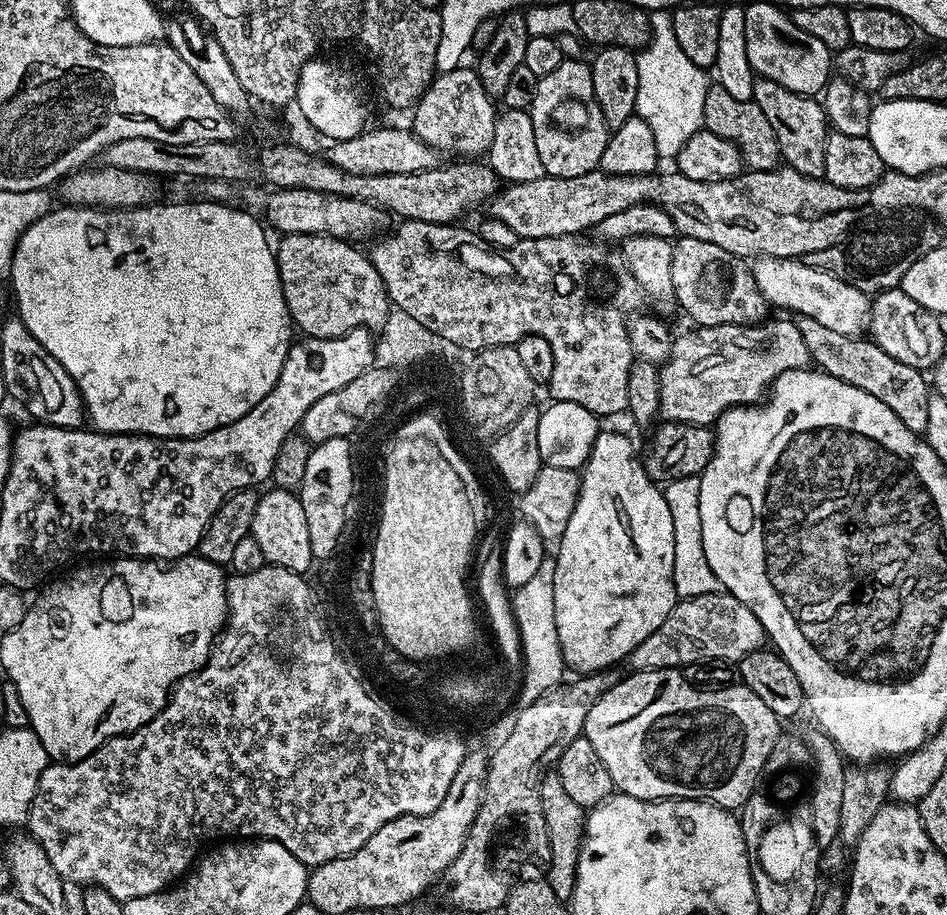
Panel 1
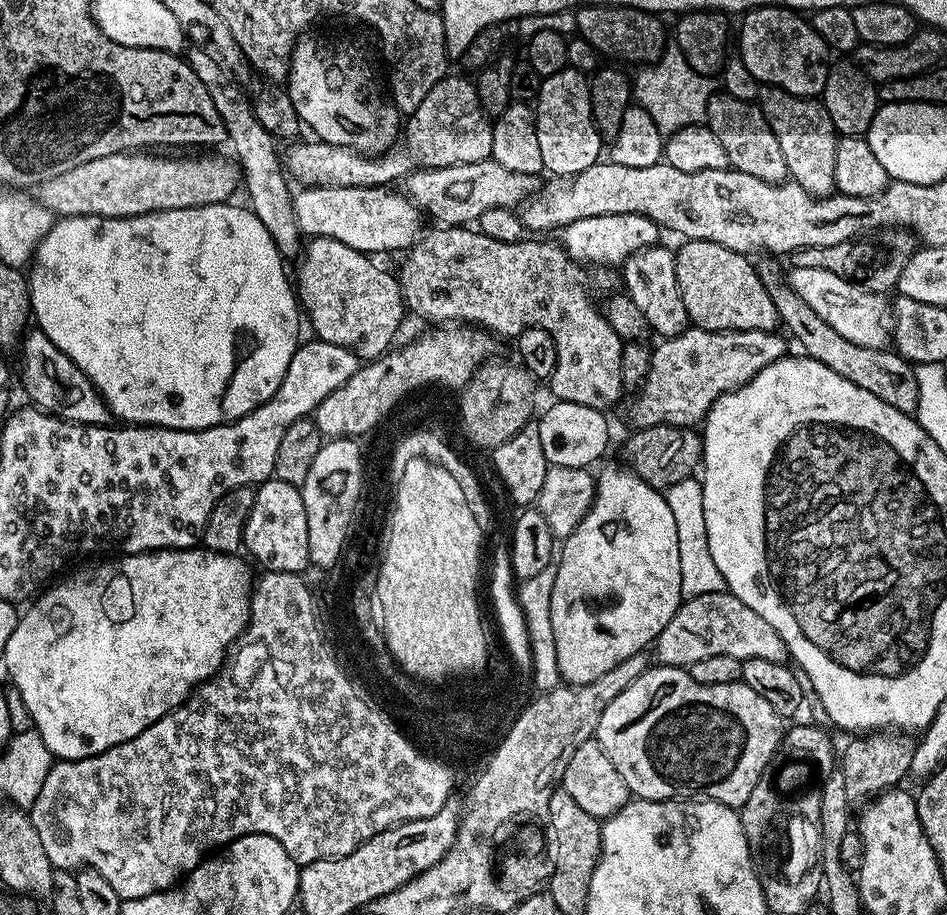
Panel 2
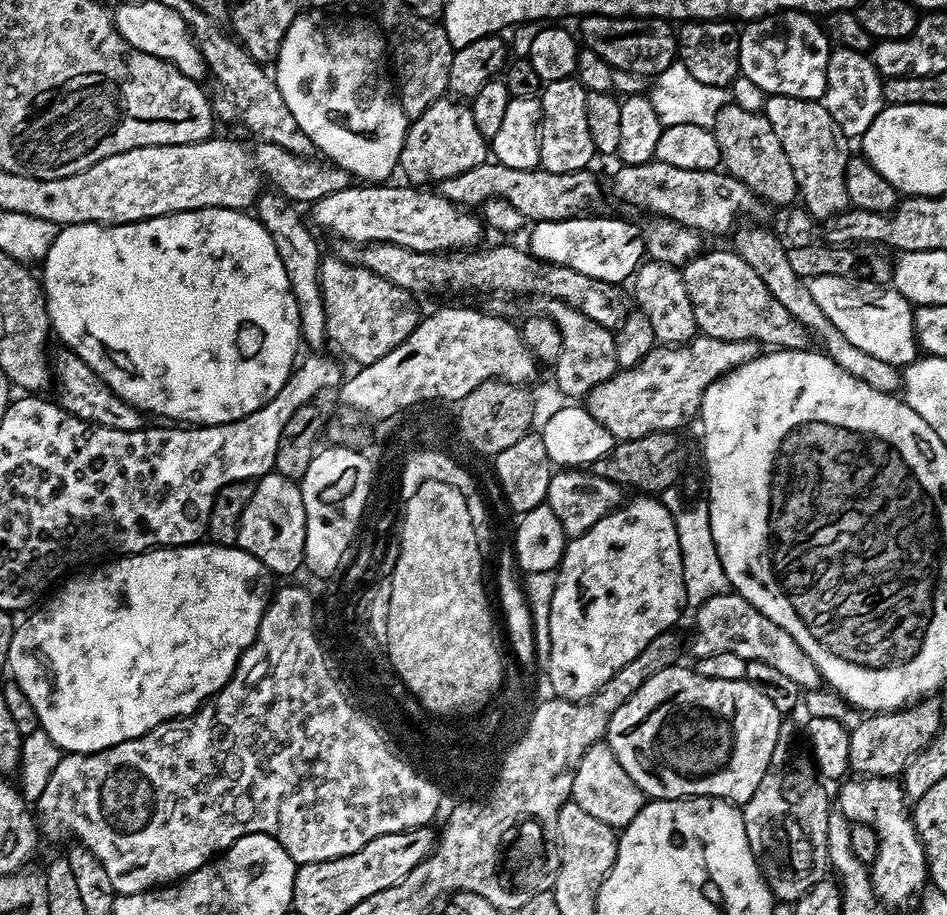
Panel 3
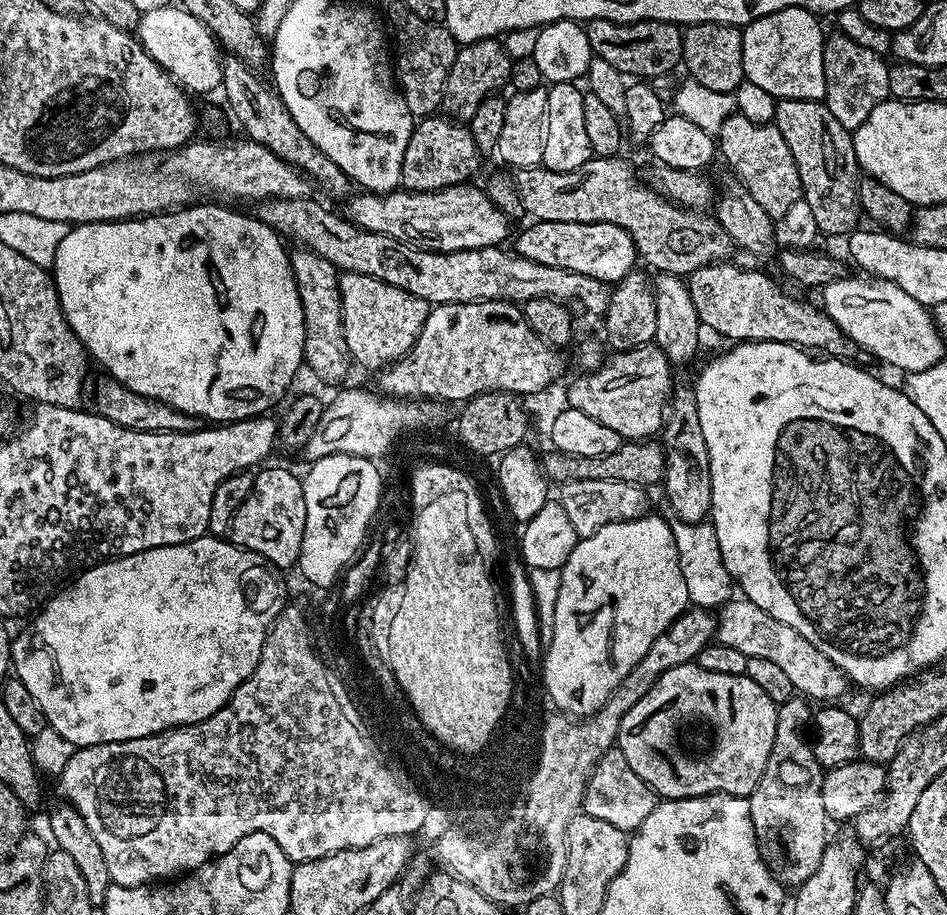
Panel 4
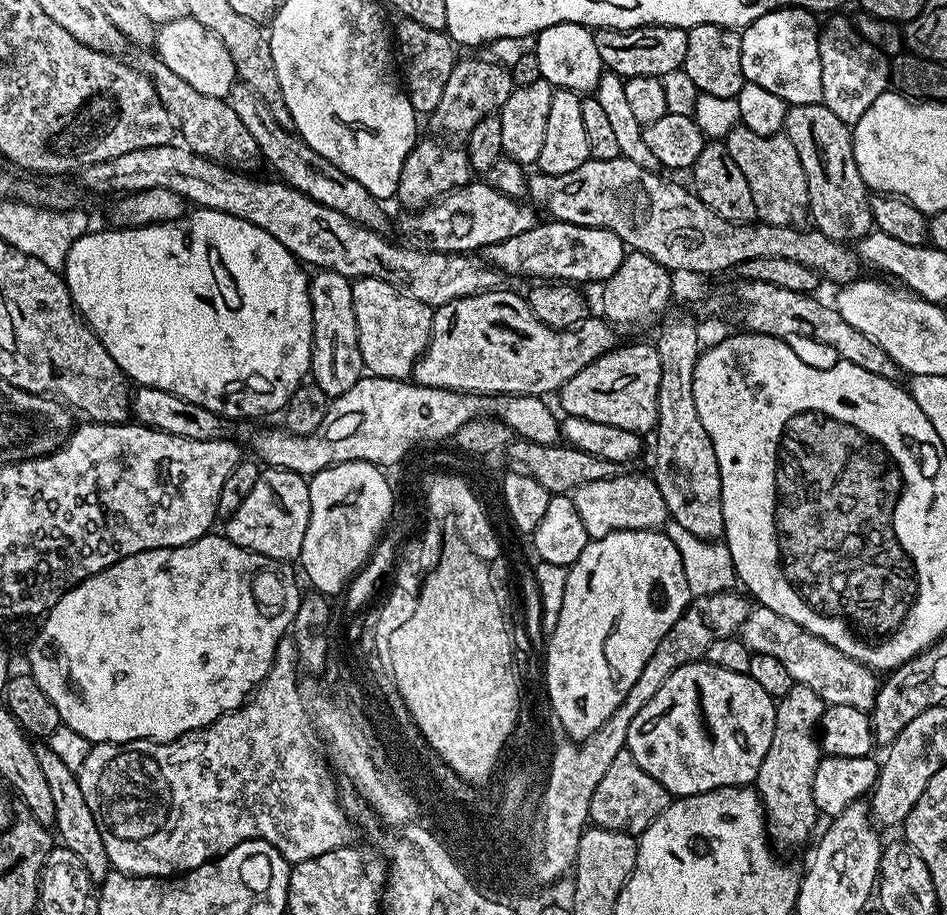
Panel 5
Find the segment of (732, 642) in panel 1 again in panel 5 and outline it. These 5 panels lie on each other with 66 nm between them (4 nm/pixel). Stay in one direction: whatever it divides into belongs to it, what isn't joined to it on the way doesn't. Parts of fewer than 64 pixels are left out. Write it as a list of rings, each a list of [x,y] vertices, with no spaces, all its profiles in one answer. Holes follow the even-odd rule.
[[[756,606],[745,618],[738,636],[752,652],[778,658],[778,662],[786,666],[793,682],[810,686],[814,694],[824,699],[825,705],[854,706],[858,710],[871,713],[876,701],[877,673],[854,658],[842,654],[842,650],[830,646],[830,642],[810,634],[810,630],[798,626],[798,622],[790,622],[790,618],[774,614],[774,610]]]

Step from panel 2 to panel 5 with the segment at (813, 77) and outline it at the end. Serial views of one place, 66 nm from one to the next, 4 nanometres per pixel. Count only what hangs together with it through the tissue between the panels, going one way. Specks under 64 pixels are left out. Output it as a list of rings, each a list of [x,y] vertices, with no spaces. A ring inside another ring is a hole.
[[[779,8],[740,32],[745,81],[776,94],[788,106],[822,101],[822,58],[818,58],[821,25],[806,8]]]

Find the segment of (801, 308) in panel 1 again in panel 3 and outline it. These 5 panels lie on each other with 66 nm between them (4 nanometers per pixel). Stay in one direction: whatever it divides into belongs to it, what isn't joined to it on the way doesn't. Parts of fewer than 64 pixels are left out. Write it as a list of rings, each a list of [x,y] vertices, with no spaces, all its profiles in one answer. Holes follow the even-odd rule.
[[[819,276],[807,281],[807,285],[810,294],[814,294],[814,302],[818,302],[818,310],[822,310],[858,350],[866,350],[866,354],[897,366],[917,359],[913,305],[894,287],[871,282],[855,284],[854,281],[847,276]]]

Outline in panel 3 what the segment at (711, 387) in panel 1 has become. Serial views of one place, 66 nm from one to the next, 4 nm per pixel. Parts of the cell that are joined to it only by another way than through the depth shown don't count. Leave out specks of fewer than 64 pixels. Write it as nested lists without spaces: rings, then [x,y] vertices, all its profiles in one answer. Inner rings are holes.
[[[697,334],[688,341],[686,346],[657,346],[638,362],[633,368],[621,368],[586,397],[588,412],[606,430],[610,430],[613,441],[633,440],[655,432],[671,432],[680,430],[688,419],[695,417],[700,411],[700,403],[704,391],[715,382],[719,376],[724,376],[730,369],[737,368],[747,360],[761,355],[761,345],[754,340],[719,340],[703,334]]]

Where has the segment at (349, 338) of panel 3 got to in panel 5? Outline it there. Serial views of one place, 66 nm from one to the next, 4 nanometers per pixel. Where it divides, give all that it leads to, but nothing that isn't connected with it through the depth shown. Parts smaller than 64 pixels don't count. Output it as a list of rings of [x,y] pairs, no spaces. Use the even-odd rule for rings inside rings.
[[[360,279],[352,282],[354,314],[358,326],[358,350],[362,350],[362,362],[373,376],[391,380],[408,380],[412,367],[426,350],[428,336],[432,333],[432,313],[428,304],[418,302],[402,294],[381,279]]]

